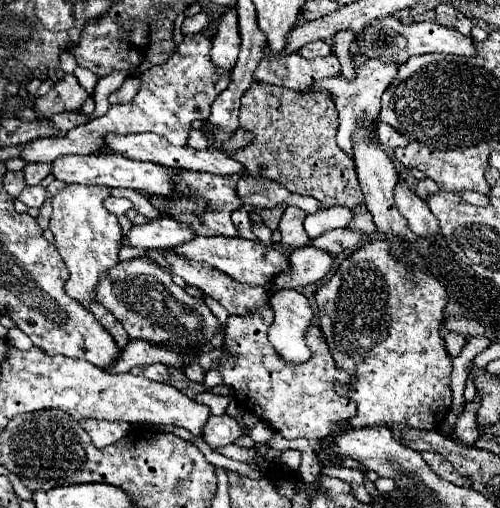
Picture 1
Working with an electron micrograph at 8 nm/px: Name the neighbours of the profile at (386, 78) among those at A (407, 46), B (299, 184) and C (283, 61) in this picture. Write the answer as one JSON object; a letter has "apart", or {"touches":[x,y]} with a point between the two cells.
{"A":{"touches":[384,60]},"B":{"touches":[338,122]},"C":{"touches":[325,78]}}

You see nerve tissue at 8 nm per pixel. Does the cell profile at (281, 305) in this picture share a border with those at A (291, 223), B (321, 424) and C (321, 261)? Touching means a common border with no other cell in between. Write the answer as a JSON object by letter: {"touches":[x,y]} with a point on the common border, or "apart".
{"A":"apart","B":{"touches":[275,349]},"C":{"touches":[287,288]}}

